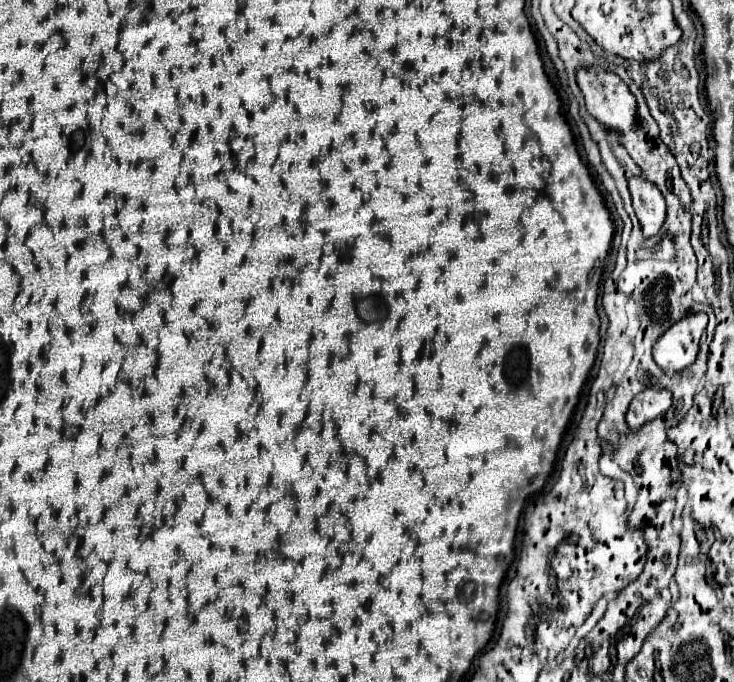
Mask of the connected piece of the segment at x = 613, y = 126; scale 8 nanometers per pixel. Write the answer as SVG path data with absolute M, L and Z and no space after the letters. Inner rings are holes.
M580 67L576 71L576 81L580 91L584 93L586 99L586 109L588 113L600 121L608 131L628 131L632 125L636 125L636 101L634 95L630 93L628 85L612 71L602 69L602 67Z

